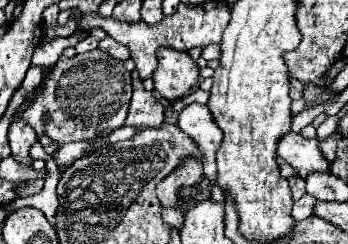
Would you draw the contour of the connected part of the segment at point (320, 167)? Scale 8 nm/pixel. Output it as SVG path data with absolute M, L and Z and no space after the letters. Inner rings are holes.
M287 132L285 136L281 136L277 144L277 156L291 164L301 178L307 178L309 172L329 170L327 160L319 152L317 140L307 140L295 132Z

